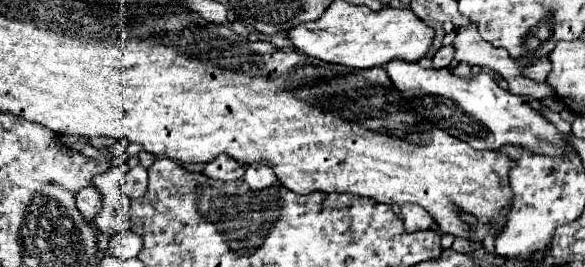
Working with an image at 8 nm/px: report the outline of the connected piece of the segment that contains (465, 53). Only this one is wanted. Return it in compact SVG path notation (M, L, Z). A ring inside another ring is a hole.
M455 27L455 59L467 61L471 67L483 67L497 71L509 83L509 91L517 95L527 95L533 99L547 97L547 91L553 91L547 83L535 83L521 75L521 69L529 59L513 61L505 49L497 49L491 43L483 41L475 27Z

